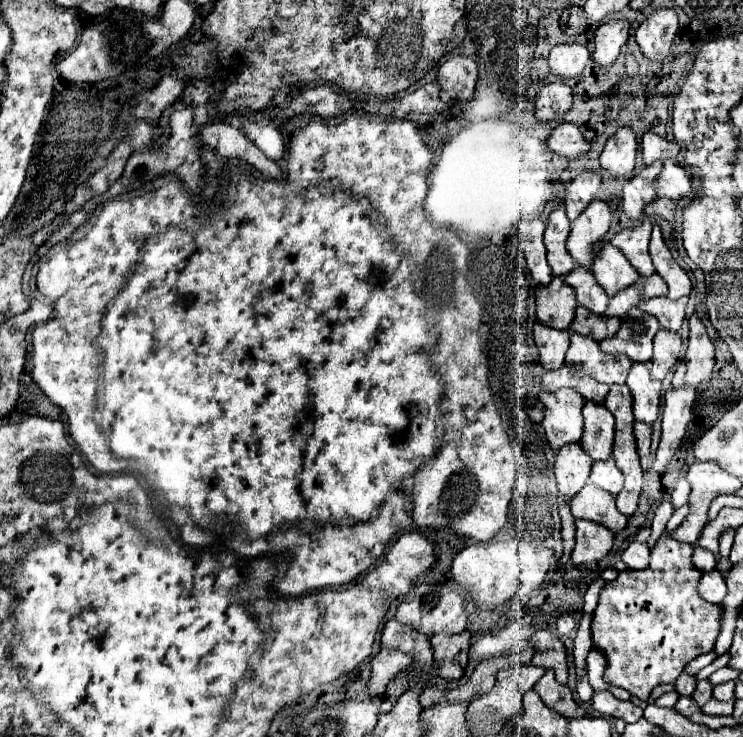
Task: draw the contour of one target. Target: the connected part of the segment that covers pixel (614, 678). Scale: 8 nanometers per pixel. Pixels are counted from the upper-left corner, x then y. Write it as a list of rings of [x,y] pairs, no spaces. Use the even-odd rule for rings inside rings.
[[[662,536],[652,548],[648,568],[624,570],[618,574],[616,580],[606,582],[600,592],[600,602],[592,618],[592,642],[594,648],[604,652],[608,660],[604,680],[608,684],[628,690],[640,700],[648,700],[650,690],[654,686],[676,682],[676,678],[690,660],[710,652],[710,646],[714,646],[716,636],[720,632],[718,604],[704,602],[696,592],[702,574],[692,566],[693,552],[692,544],[672,540],[670,536]]]

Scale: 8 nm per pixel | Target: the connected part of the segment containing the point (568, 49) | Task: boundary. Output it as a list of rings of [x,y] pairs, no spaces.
[[[558,44],[550,52],[550,72],[560,78],[580,76],[588,64],[588,48],[584,44]]]

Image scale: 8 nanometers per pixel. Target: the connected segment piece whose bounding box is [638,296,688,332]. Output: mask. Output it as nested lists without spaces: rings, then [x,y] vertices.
[[[660,296],[660,298],[644,300],[644,304],[638,304],[638,308],[642,308],[644,312],[656,316],[662,328],[668,328],[668,330],[678,332],[682,328],[684,316],[686,316],[684,314],[686,302],[688,302],[686,296],[684,296],[684,300],[670,300],[666,296]]]

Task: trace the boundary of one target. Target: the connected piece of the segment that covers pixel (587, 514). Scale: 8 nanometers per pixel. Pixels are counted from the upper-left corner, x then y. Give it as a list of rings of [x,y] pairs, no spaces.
[[[586,484],[570,502],[574,518],[586,518],[592,522],[600,522],[606,528],[618,532],[626,526],[628,518],[618,512],[616,500],[610,492],[596,488],[594,484]]]

